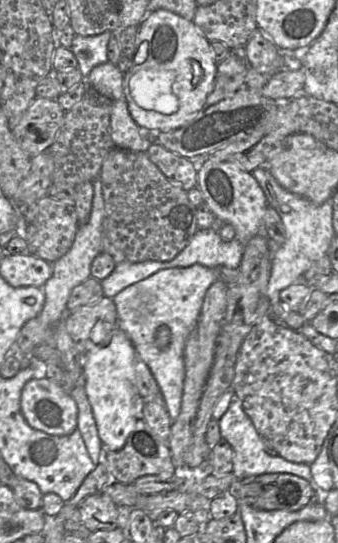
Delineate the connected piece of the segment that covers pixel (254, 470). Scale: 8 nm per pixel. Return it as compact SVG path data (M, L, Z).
M234 398L227 411L220 418L220 434L232 447L233 450L233 470L232 473L239 479L259 476L270 473L290 473L312 481L310 465L293 463L281 456L269 455L261 441L261 435L255 429L251 419L246 415L242 408L242 403L238 398Z

